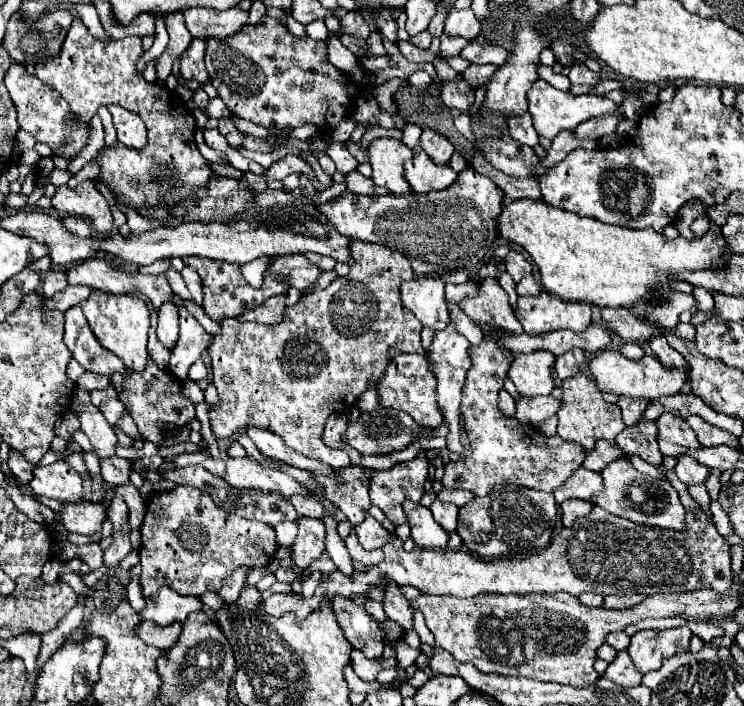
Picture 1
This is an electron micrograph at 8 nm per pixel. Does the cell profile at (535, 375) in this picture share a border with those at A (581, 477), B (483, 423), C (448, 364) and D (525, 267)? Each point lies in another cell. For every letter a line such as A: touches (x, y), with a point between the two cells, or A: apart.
A: apart
B: touches (510, 364)
C: apart
D: apart

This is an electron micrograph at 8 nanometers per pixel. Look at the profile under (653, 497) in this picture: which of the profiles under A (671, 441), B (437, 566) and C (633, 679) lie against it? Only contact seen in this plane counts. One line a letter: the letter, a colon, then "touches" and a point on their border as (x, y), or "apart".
A: apart
B: touches (643, 523)
C: apart

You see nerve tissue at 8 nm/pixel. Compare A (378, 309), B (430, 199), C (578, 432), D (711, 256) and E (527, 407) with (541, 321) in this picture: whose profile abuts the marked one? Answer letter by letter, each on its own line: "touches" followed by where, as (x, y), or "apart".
A: apart
B: apart
C: apart
D: touches (565, 299)
E: apart

